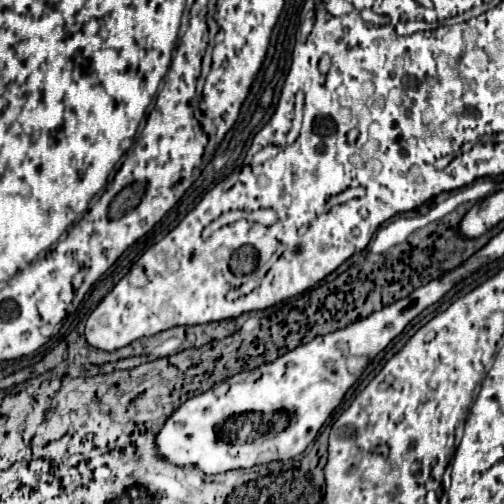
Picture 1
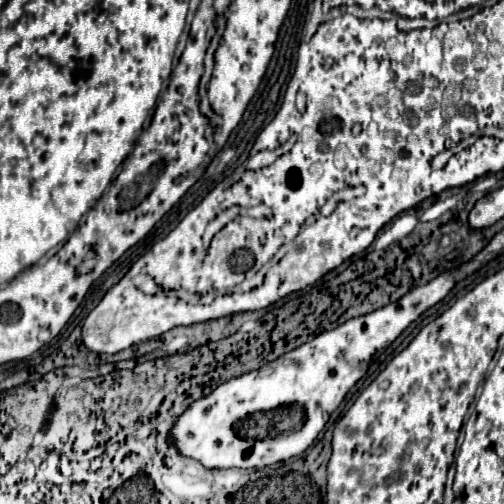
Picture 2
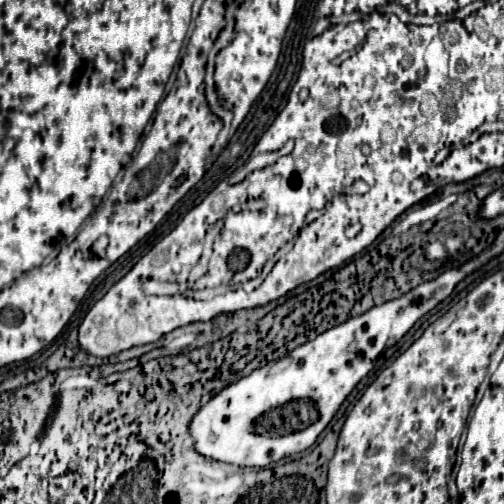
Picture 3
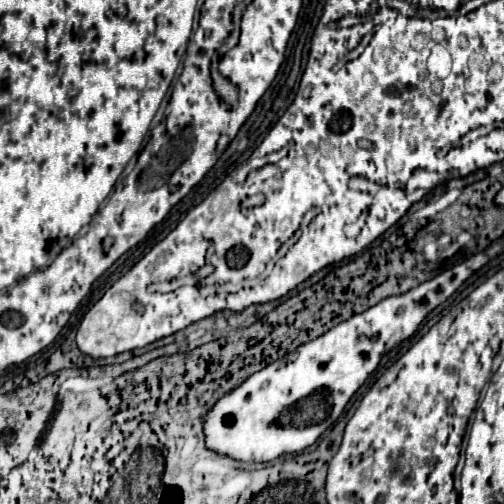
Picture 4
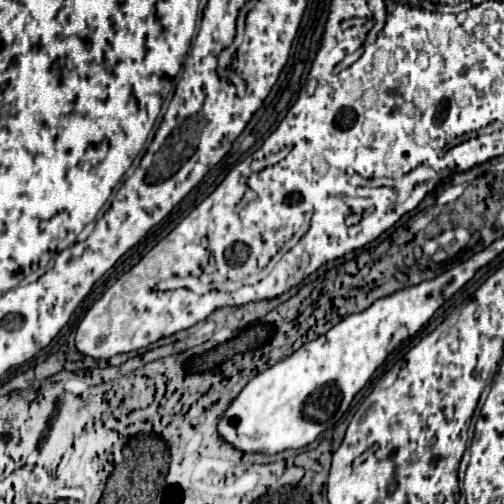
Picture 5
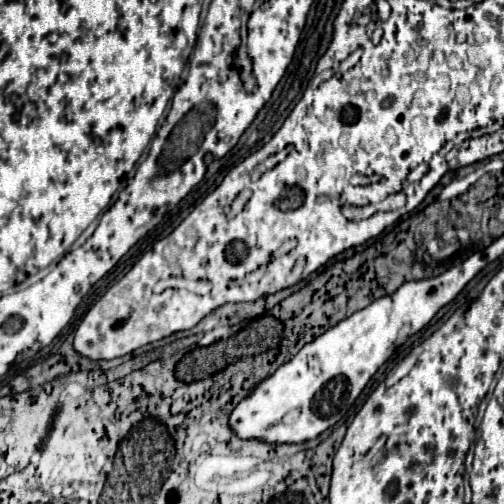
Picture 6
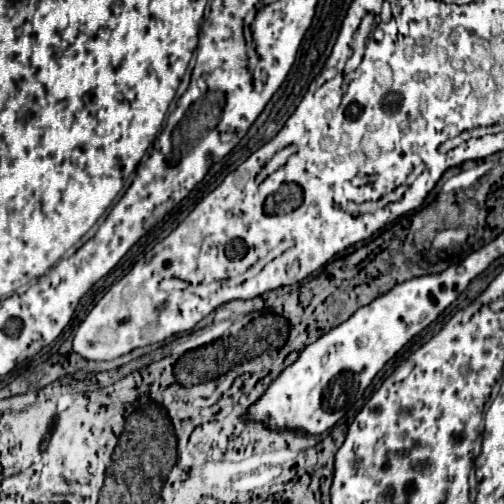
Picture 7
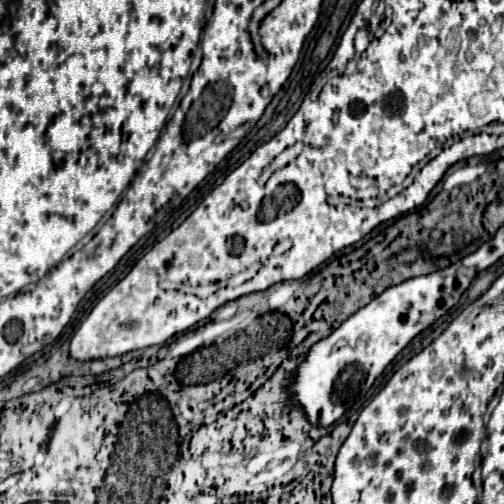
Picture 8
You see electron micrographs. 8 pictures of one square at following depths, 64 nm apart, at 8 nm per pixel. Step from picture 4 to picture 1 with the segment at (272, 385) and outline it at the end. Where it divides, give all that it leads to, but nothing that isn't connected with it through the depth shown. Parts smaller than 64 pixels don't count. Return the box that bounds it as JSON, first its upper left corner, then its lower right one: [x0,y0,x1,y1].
[154,280,446,474]

